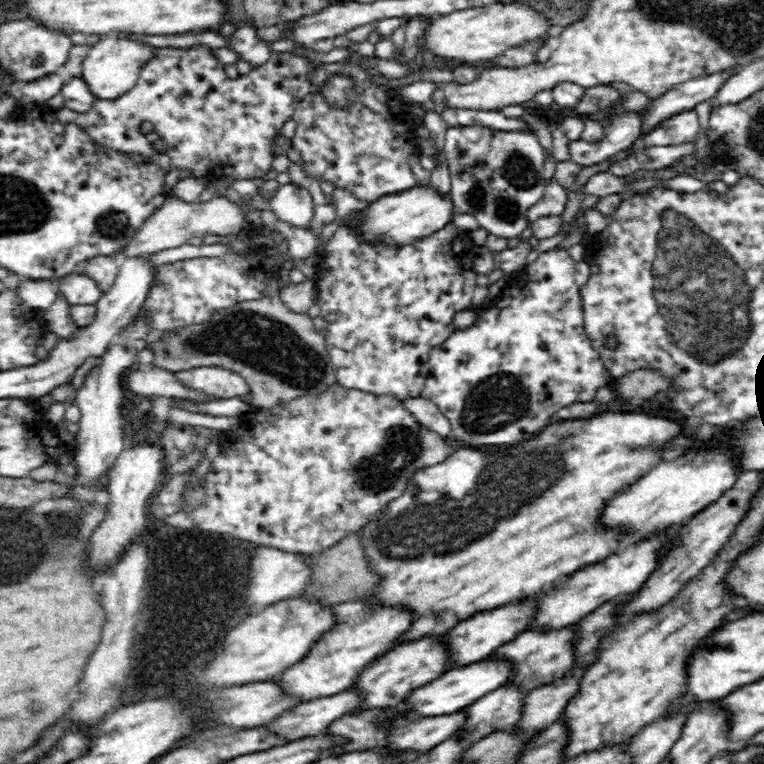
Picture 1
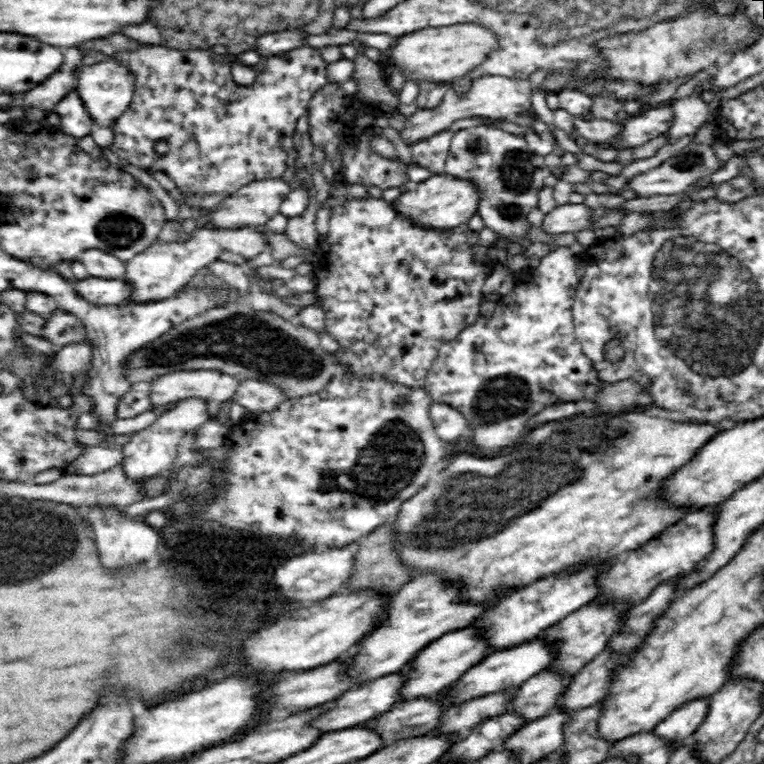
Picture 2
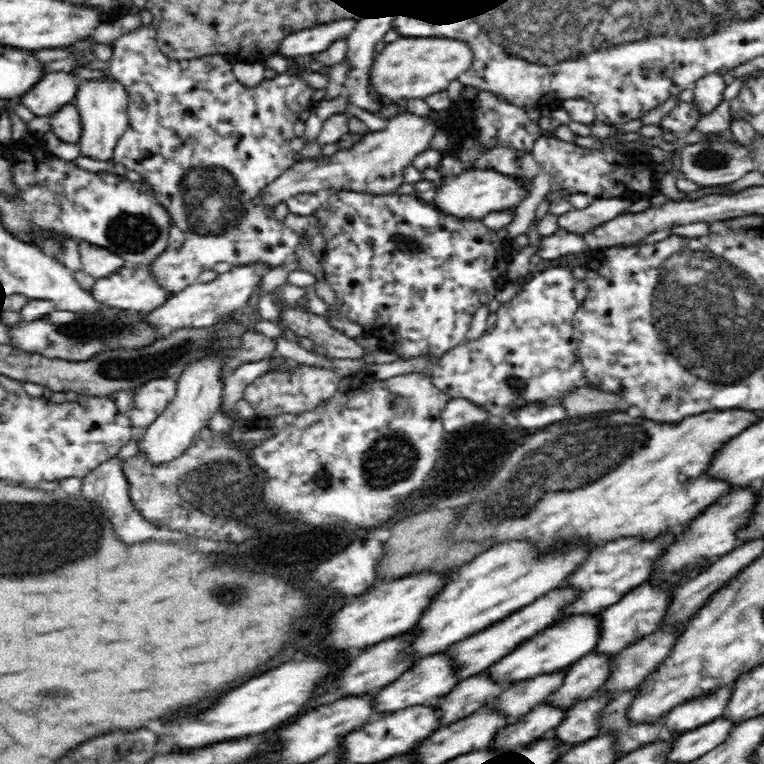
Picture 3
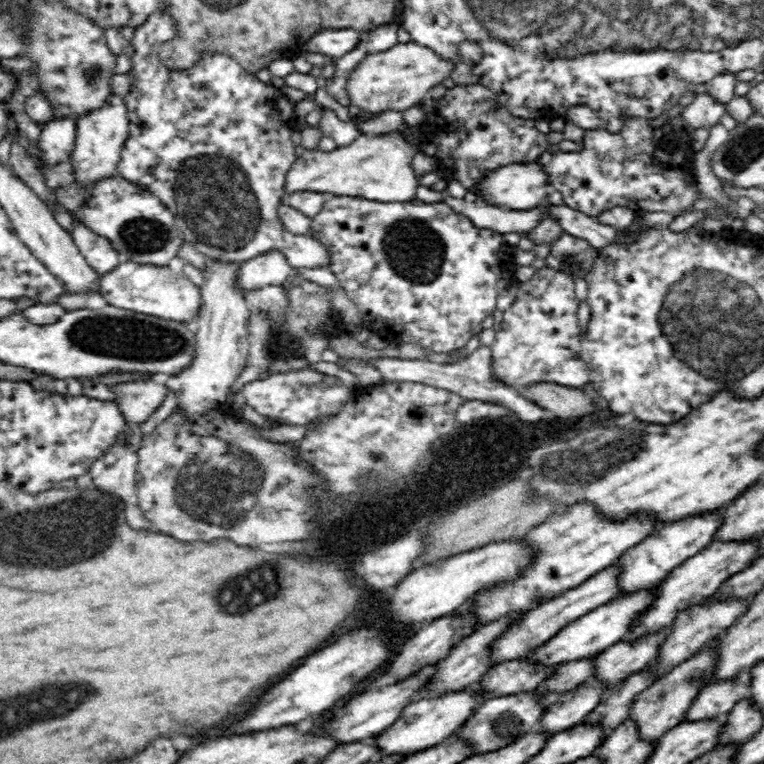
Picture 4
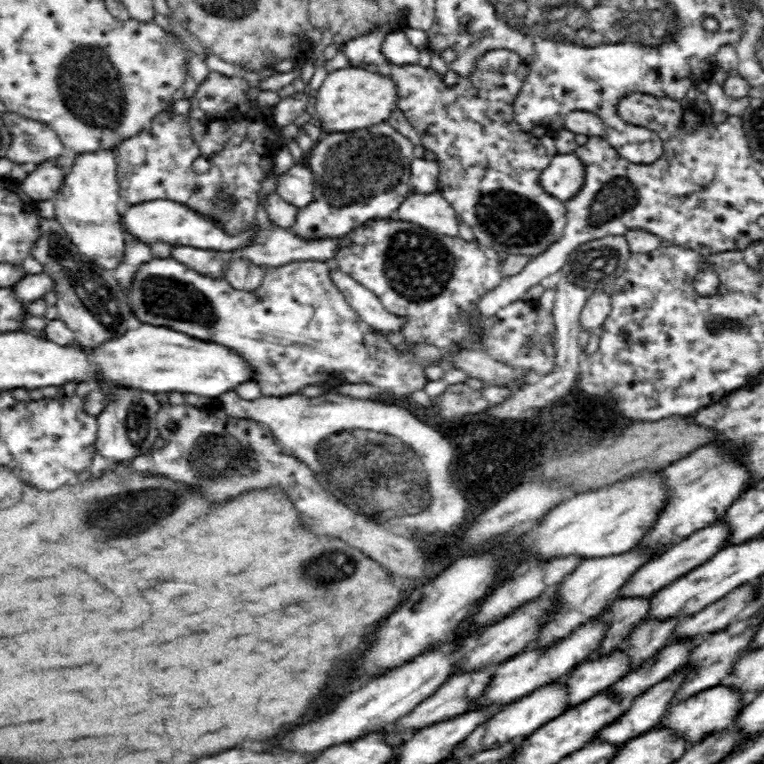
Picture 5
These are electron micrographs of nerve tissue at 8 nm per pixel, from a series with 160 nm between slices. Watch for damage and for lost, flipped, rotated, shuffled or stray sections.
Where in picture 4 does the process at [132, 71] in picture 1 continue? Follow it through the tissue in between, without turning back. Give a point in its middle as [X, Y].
[101, 137]

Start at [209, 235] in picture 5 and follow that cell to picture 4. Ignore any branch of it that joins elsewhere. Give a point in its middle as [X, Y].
[142, 228]

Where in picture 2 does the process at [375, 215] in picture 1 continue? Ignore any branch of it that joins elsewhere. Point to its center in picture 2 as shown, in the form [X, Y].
[440, 202]

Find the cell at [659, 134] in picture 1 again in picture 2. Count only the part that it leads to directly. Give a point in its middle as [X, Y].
[690, 112]

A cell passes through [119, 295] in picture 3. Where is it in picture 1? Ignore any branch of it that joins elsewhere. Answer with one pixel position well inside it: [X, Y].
[79, 290]

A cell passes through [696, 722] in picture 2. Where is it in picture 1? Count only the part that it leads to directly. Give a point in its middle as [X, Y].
[650, 747]

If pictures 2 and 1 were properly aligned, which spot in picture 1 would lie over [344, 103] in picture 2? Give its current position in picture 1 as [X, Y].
[344, 103]

